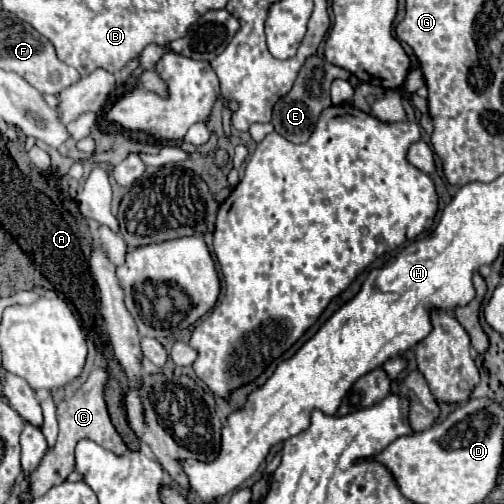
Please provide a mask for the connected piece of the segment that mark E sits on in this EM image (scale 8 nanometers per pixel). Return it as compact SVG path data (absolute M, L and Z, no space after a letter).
M312 56L308 58L308 62L302 66L292 90L278 100L278 104L274 106L274 112L272 112L272 124L274 124L274 130L284 136L286 140L294 142L294 144L302 144L310 138L310 134L314 132L316 128L316 122L322 114L322 110L326 110L328 106L332 106L332 100L330 100L330 84L334 78L348 78L348 72L344 68L338 68L318 56Z

